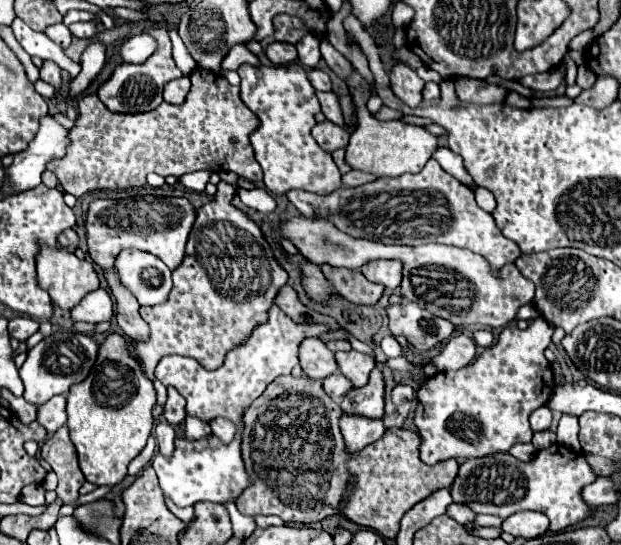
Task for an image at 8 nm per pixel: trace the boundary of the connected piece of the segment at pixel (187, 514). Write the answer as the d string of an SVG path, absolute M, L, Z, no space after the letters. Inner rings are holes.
M165 497L165 505L167 505L167 509L175 515L175 517L179 517L183 523L191 523L191 519L193 519L193 507L185 507L185 509L181 509L181 507L177 507L171 499L167 499Z

